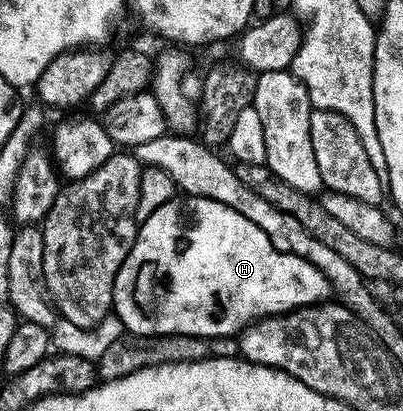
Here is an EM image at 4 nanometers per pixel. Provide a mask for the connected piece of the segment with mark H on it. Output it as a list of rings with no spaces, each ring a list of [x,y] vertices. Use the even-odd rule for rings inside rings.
[[[189,196],[183,198],[183,203],[171,201],[160,205],[156,213],[152,213],[147,219],[141,220],[138,236],[130,250],[128,260],[129,270],[134,270],[134,299],[130,295],[119,294],[116,299],[116,315],[122,318],[122,323],[131,331],[134,337],[149,337],[151,335],[196,335],[199,337],[211,337],[210,335],[231,335],[237,336],[246,330],[251,323],[267,318],[271,315],[285,315],[287,311],[296,311],[299,307],[312,307],[325,304],[325,299],[332,295],[329,281],[323,272],[314,264],[307,260],[302,260],[300,256],[292,255],[286,251],[281,251],[269,239],[268,233],[254,225],[252,221],[244,217],[241,213],[236,213],[235,209],[230,209],[228,205],[219,203],[202,196]]]

